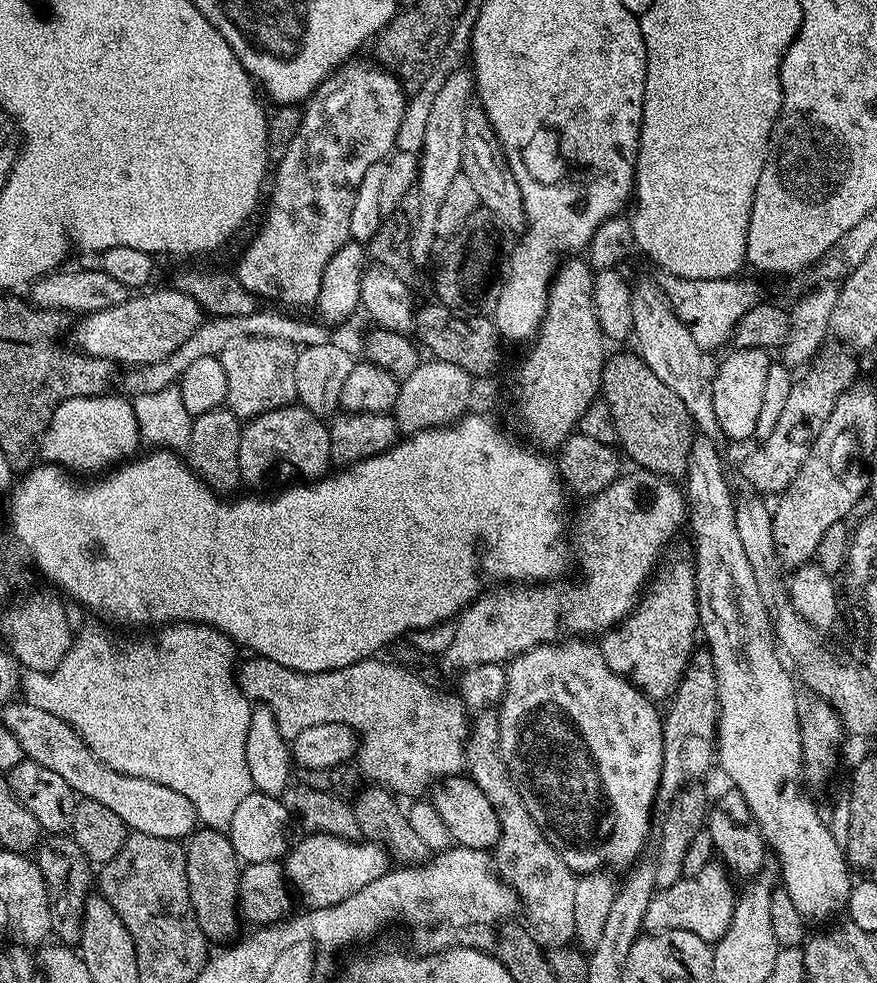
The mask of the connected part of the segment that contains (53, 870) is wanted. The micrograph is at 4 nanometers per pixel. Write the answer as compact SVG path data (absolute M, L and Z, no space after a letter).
M68 834L45 835L35 849L34 859L46 882L52 923L51 935L61 944L79 945L82 938L84 907L94 888L94 864L88 860L86 854L78 848L78 843Z

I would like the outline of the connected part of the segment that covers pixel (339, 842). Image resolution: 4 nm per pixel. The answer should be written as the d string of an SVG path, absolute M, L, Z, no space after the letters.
M313 832L303 838L305 840L291 845L283 868L295 895L304 899L305 909L334 906L344 898L350 898L350 894L358 894L362 886L374 882L374 878L382 878L382 874L390 870L390 857L379 844L343 840L321 832Z

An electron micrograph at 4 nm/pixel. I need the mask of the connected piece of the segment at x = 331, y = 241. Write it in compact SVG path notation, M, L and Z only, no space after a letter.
M353 58L341 64L308 97L302 108L298 134L275 165L276 181L272 184L272 201L268 204L264 225L249 242L238 269L242 286L261 301L277 300L296 308L315 305L326 264L350 240L350 214L354 211L354 198L358 186L362 186L362 178L366 178L366 170L391 156L396 148L396 135L406 103L405 89L387 68L360 59Z

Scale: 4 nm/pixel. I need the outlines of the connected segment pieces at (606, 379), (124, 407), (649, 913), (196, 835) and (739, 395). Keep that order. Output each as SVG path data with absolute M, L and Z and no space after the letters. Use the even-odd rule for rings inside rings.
M635 351L616 352L607 357L600 383L602 399L610 410L623 455L643 471L665 478L683 477L692 454L694 425L691 414L678 394L660 382ZM628 455L628 456L627 456Z
M108 395L75 396L63 400L54 410L43 436L40 437L39 459L72 474L100 474L131 461L137 455L136 447L141 447L142 444L132 400Z
M723 863L708 864L702 874L681 878L674 886L653 895L645 912L643 927L649 933L686 930L709 942L721 940L734 918L738 899L738 892L732 889L731 882L733 883Z
M200 826L187 837L184 853L190 902L194 906L194 918L205 940L215 942L215 940L229 939L228 941L231 941L237 935L235 932L239 930L240 924L242 925L239 905L242 864L234 846L231 845L231 838L221 829Z
M741 348L719 361L713 378L714 409L723 435L729 440L744 440L756 436L758 414L762 410L762 394L766 391L769 353L763 348Z

